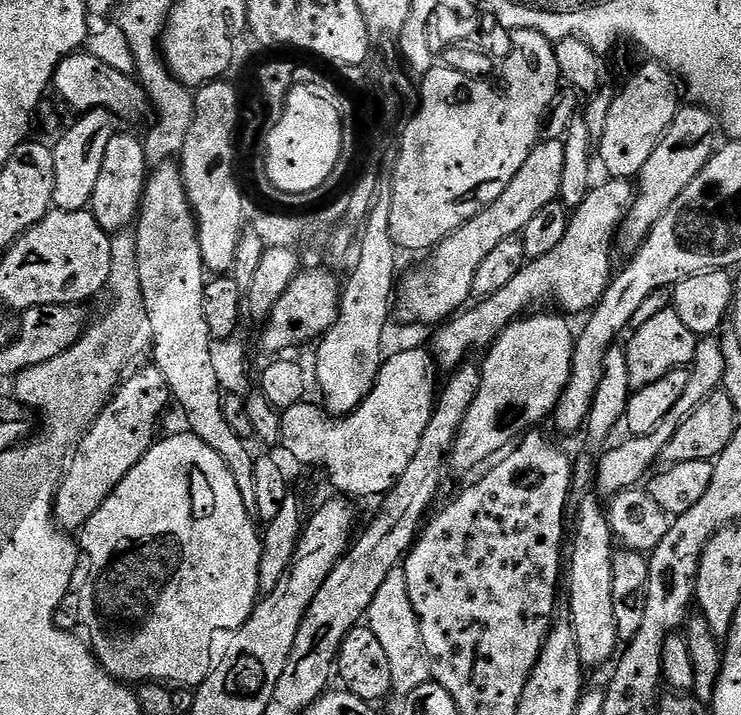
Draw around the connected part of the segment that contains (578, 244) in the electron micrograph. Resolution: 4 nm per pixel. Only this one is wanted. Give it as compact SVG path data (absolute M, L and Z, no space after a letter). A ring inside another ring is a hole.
M615 178L605 181L605 184L597 183L589 187L584 201L571 213L566 238L562 238L562 242L550 250L550 254L528 260L524 269L503 290L498 290L498 294L473 303L467 310L453 315L435 329L436 337L432 340L430 351L441 369L455 370L469 359L468 352L475 348L484 350L495 344L506 326L519 320L531 309L528 307L539 300L548 300L553 296L560 303L559 311L564 314L591 313L614 275L612 248L614 252L620 223L624 221L624 215L634 199L634 188L629 181Z

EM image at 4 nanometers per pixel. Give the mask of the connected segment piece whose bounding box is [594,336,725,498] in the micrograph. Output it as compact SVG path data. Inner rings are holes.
M703 337L697 341L695 358L692 360L689 372L690 379L686 384L686 391L682 393L682 398L678 398L674 410L670 410L670 414L666 414L666 418L662 418L662 422L658 422L658 426L654 426L651 434L648 436L629 436L624 443L617 443L610 447L612 449L601 458L600 464L598 460L594 468L594 484L601 497L611 498L618 495L619 492L624 492L627 488L637 487L653 471L652 463L663 457L670 438L674 438L674 434L682 421L690 416L692 411L705 398L723 385L725 362L722 357L720 341L717 337Z

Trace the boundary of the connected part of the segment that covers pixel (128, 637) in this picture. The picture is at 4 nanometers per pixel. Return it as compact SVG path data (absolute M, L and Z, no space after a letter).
M181 430L177 436L168 436L165 440L164 437L157 439L151 450L134 466L134 470L130 470L130 474L126 474L126 478L118 482L118 486L108 495L106 502L102 502L102 506L98 506L94 514L90 514L90 518L78 533L78 547L86 561L86 568L88 564L84 585L80 588L80 620L88 631L86 640L97 662L112 677L129 686L139 686L149 682L167 682L172 686L199 686L214 667L212 639L219 632L231 634L242 627L258 603L260 596L258 570L262 536L258 528L256 532L255 523L257 524L257 521L253 513L248 512L246 502L242 502L242 490L238 490L238 482L234 482L234 474L230 474L226 462L222 462L222 458L218 458L218 454L214 454L214 450L210 450L210 446L202 442L202 438L193 436L187 430Z

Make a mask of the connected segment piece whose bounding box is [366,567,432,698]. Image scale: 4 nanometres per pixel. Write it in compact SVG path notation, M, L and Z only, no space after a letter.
M403 567L395 568L382 582L378 594L368 607L366 626L374 630L378 642L386 650L386 659L390 661L390 678L392 679L392 692L403 698L414 694L418 686L432 680L430 662L426 658L426 650L422 646L422 630L420 620L414 614L414 606L410 602L410 594L406 586L406 574Z

